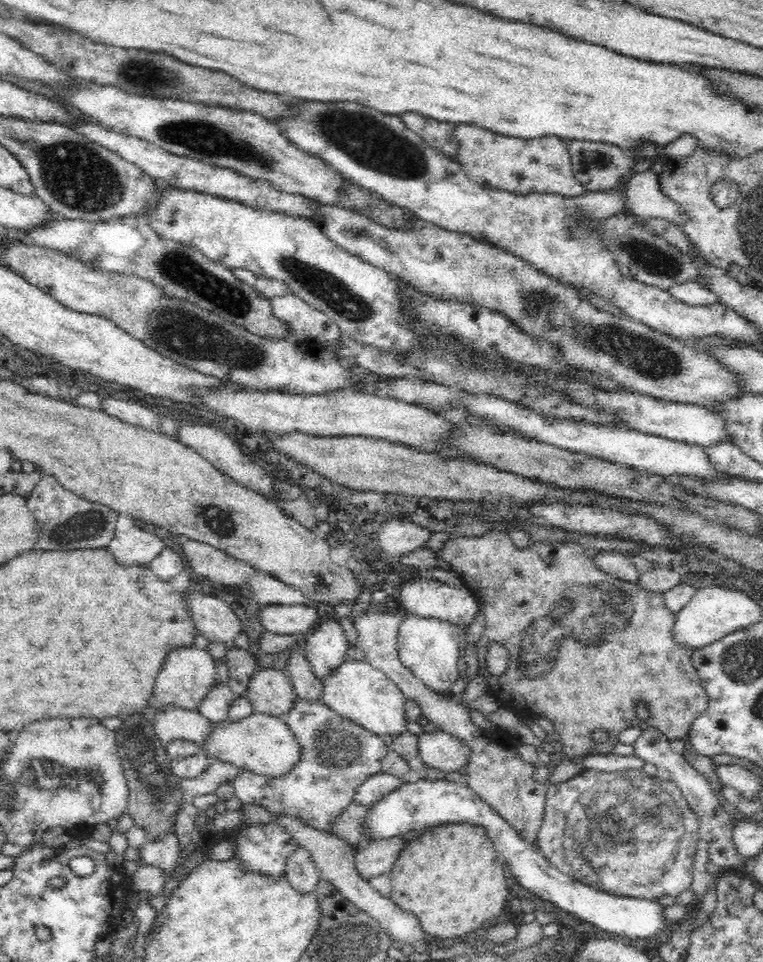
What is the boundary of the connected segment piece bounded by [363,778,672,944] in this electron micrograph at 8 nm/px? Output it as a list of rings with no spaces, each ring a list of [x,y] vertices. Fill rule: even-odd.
[[[444,778],[436,781],[419,779],[416,782],[404,783],[381,801],[371,805],[363,827],[367,830],[369,838],[374,841],[390,838],[396,834],[406,834],[410,830],[423,831],[448,823],[484,827],[497,853],[498,863],[507,866],[519,885],[538,898],[552,902],[556,907],[576,915],[600,930],[622,934],[628,939],[641,939],[646,944],[651,944],[654,936],[662,933],[666,926],[672,925],[664,915],[666,908],[656,900],[604,893],[585,886],[557,870],[544,859],[538,846],[525,842],[516,828],[504,820],[463,781],[455,783]]]

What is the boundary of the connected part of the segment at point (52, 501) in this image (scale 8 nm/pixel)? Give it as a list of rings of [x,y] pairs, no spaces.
[[[42,473],[42,480],[27,496],[28,508],[41,527],[38,549],[42,550],[78,550],[104,548],[114,539],[119,512],[99,502],[90,502],[81,496],[66,490],[60,482],[49,474]]]

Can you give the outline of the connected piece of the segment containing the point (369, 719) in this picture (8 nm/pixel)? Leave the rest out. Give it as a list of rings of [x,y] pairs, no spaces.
[[[348,659],[323,680],[323,702],[340,714],[340,717],[379,737],[388,734],[394,738],[408,731],[408,720],[404,710],[406,699],[403,690],[400,690],[393,680],[365,661]]]

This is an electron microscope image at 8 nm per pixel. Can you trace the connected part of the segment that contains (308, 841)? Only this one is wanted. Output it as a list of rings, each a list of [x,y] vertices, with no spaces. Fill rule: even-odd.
[[[271,813],[270,815],[274,817],[273,822],[276,822],[293,836],[296,844],[302,845],[302,847],[306,847],[306,849],[310,851],[310,855],[312,855],[312,859],[314,859],[314,863],[316,863],[316,867],[318,867],[318,871],[320,871],[320,877],[330,883],[334,883],[336,889],[340,889],[340,893],[342,893],[346,899],[351,900],[357,908],[360,908],[360,911],[364,911],[375,920],[378,920],[382,931],[386,933],[390,939],[412,944],[412,942],[420,942],[420,940],[424,940],[424,938],[426,938],[426,932],[420,923],[420,919],[418,919],[416,915],[401,910],[392,899],[381,896],[376,890],[374,890],[374,888],[372,888],[368,881],[365,879],[363,880],[363,878],[359,876],[357,869],[355,868],[353,846],[349,846],[344,839],[337,837],[335,834],[326,833],[326,831],[318,831],[318,829],[312,829],[312,827],[304,824],[304,821],[300,821],[300,819],[296,817],[290,817],[290,815],[274,815]]]

